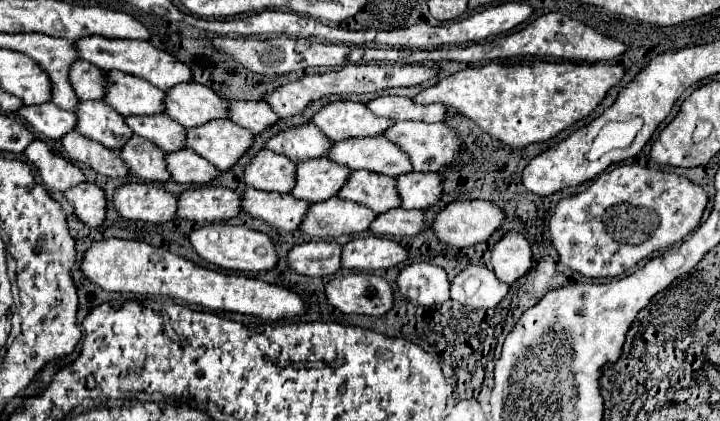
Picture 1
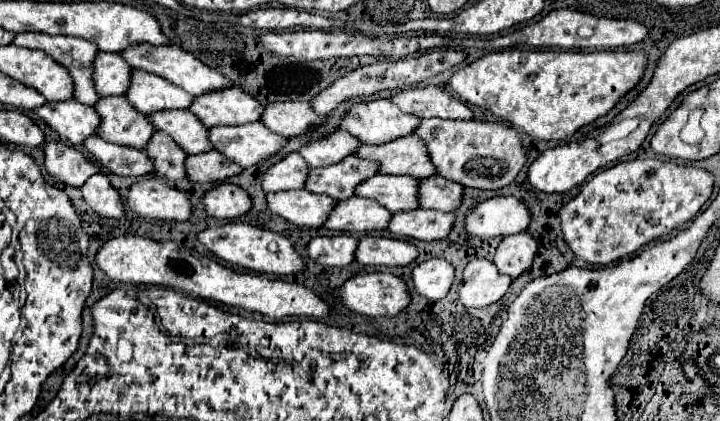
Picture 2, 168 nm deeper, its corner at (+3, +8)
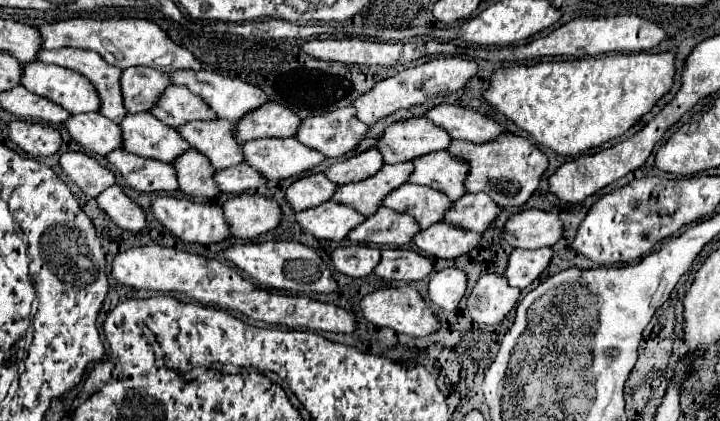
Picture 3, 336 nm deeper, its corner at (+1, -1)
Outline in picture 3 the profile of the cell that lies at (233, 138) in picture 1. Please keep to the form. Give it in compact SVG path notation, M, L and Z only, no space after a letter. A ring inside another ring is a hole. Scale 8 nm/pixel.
M294 137L290 139L252 139L250 143L242 143L244 161L258 169L266 179L286 179L300 175L326 157L306 145L298 143Z

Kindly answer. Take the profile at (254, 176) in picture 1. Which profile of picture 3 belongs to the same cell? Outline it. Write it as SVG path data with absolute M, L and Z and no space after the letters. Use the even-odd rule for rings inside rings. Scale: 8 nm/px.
M312 173L296 179L292 185L286 187L286 203L294 211L304 211L308 207L316 207L328 201L334 193L336 185L324 173Z

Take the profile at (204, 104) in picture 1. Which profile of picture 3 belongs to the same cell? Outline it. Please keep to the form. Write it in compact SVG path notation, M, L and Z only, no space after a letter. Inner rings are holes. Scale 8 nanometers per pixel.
M270 101L238 119L234 123L234 135L238 135L240 143L260 137L294 137L298 125L300 119L290 109Z

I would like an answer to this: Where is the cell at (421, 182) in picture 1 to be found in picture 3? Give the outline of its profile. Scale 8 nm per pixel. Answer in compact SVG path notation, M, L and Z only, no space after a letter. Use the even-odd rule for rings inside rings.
M464 193L452 203L454 207L446 213L446 223L476 233L484 231L500 211L500 207L484 193Z

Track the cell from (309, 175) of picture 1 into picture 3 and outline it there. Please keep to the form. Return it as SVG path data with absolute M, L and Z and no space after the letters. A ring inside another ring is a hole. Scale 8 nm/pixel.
M398 163L398 165L382 165L382 171L378 175L372 175L370 179L362 179L362 183L344 183L338 185L338 191L334 191L336 203L354 207L362 215L372 215L386 193L406 183L408 175L412 173L412 163Z

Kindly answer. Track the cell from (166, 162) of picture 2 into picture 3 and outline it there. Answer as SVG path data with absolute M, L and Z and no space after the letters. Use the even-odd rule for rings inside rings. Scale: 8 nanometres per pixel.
M184 151L182 155L178 155L178 159L174 159L172 165L176 169L178 187L182 193L192 197L216 197L220 193L216 183L212 181L214 167L198 151Z

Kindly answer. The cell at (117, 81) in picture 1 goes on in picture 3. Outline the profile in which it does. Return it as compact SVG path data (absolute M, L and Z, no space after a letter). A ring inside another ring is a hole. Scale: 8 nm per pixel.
M166 87L162 99L148 111L158 121L166 123L168 127L178 127L186 121L194 119L216 119L216 113L202 103L202 99L190 93L186 87Z

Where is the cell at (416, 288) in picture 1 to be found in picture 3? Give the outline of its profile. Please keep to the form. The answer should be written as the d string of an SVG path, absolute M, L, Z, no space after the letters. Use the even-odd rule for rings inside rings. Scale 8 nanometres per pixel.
M442 269L430 275L428 297L440 311L454 311L466 293L466 275L460 269Z

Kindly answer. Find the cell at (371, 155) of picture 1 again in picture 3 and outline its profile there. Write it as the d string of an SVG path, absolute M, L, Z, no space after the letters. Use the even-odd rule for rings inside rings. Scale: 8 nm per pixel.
M436 151L430 155L422 155L418 159L412 159L412 163L414 163L414 175L410 175L408 183L434 187L444 195L448 195L452 201L464 195L462 183L468 171L464 161L450 157L450 153L446 151Z

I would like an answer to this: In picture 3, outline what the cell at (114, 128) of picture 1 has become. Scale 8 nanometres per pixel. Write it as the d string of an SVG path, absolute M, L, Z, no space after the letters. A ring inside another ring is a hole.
M128 113L120 125L122 125L122 147L140 157L172 163L178 155L182 155L182 151L190 147L178 135L176 129L166 127L148 113L142 115Z

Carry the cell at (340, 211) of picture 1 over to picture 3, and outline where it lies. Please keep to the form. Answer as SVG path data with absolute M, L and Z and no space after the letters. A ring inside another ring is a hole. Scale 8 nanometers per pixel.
M380 207L374 215L364 219L350 235L346 235L352 243L364 245L390 245L390 247L404 247L412 241L412 237L420 231L418 223L406 215L392 211L388 207Z

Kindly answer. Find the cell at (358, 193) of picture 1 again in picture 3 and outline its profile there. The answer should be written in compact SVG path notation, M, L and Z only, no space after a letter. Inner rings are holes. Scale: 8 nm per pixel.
M404 183L404 187L398 187L398 191L390 191L390 195L386 195L382 205L412 215L418 219L418 225L426 229L432 223L442 221L442 215L450 209L452 201L432 187Z

